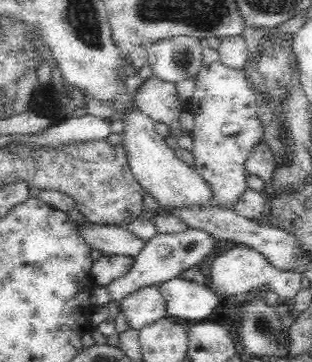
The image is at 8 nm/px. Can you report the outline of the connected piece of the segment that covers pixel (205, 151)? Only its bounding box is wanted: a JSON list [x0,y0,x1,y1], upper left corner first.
[183,60,263,208]

